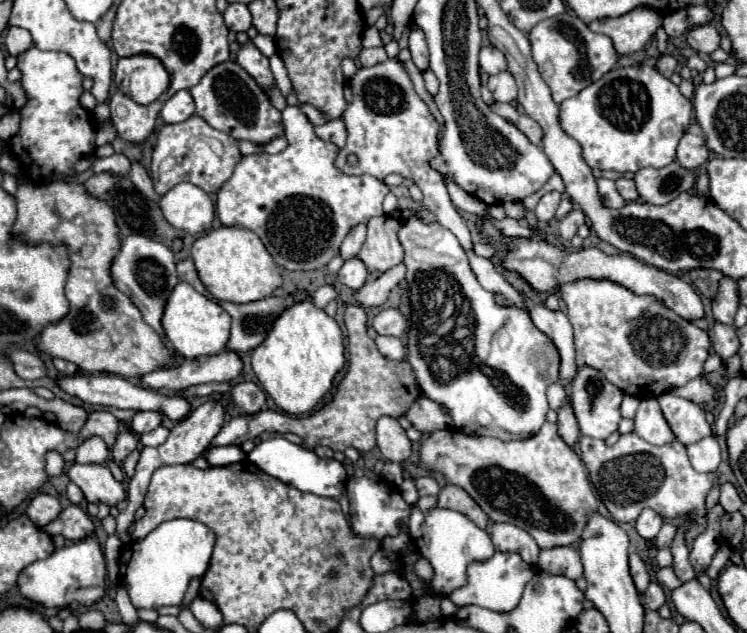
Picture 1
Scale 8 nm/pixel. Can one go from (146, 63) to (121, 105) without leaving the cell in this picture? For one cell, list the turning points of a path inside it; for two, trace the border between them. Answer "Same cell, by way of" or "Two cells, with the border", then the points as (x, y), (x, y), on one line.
Two cells, with the border (116, 91), (123, 92), (123, 94), (127, 95), (132, 101), (134, 101), (134, 103), (145, 106), (151, 105), (154, 101), (157, 101), (162, 95)

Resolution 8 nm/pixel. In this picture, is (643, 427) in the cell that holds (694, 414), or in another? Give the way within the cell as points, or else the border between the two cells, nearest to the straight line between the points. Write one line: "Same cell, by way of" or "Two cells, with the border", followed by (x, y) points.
Two cells, with the border (657, 398), (662, 413), (664, 414), (664, 417), (666, 418), (668, 425), (670, 425), (670, 429), (672, 429), (672, 433), (674, 433), (675, 438)

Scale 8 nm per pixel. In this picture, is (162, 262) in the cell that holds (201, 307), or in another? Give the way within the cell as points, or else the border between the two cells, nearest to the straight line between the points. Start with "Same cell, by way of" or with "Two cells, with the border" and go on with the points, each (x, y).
Two cells, with the border (164, 337), (161, 322), (164, 307), (166, 306), (170, 291), (176, 287), (179, 280)

